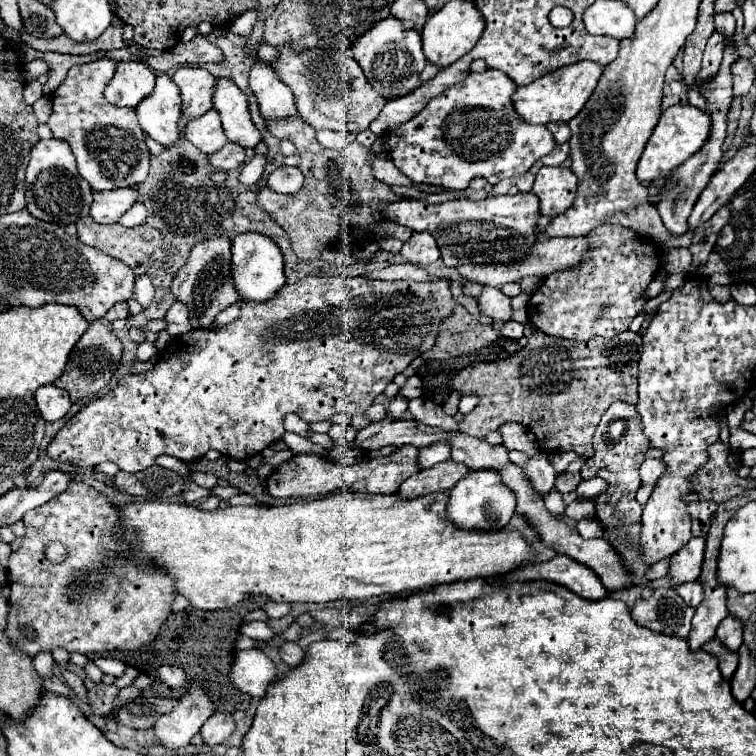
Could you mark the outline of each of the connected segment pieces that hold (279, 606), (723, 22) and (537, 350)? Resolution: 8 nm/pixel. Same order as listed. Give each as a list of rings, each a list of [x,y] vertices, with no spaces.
[[[268,600],[262,608],[270,618],[282,618],[288,614],[290,610],[290,604],[282,604],[282,602],[274,602],[274,600]]]
[[[730,12],[726,14],[716,14],[714,16],[714,24],[716,24],[716,30],[726,38],[726,40],[732,40],[732,36],[736,34],[736,22],[734,22],[734,16]]]
[[[526,324],[528,344],[506,360],[478,362],[464,368],[454,378],[454,388],[462,394],[478,394],[478,406],[462,416],[458,430],[468,436],[484,438],[500,424],[524,424],[540,442],[542,450],[572,450],[584,458],[594,454],[592,436],[610,404],[624,400],[636,404],[638,360],[642,336],[624,332],[616,338],[592,338],[574,342],[546,336],[532,324]]]

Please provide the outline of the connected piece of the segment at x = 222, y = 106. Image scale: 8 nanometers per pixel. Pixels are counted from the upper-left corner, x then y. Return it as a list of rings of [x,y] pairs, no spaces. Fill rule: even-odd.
[[[218,80],[212,102],[222,116],[222,126],[230,142],[242,148],[256,148],[262,142],[262,134],[250,118],[246,96],[234,82]]]

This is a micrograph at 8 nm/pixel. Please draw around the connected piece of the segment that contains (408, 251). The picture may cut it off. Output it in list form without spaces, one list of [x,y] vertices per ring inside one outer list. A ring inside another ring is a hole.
[[[414,232],[408,242],[404,242],[400,250],[402,258],[416,266],[428,266],[440,258],[440,250],[436,246],[436,240],[428,232]]]

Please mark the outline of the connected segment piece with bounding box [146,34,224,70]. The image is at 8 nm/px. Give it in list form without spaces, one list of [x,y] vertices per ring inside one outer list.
[[[200,34],[194,36],[190,42],[178,42],[172,50],[162,52],[160,56],[146,58],[148,66],[154,70],[170,70],[176,64],[194,64],[194,66],[204,66],[210,62],[220,64],[222,60],[224,60],[222,50]]]

